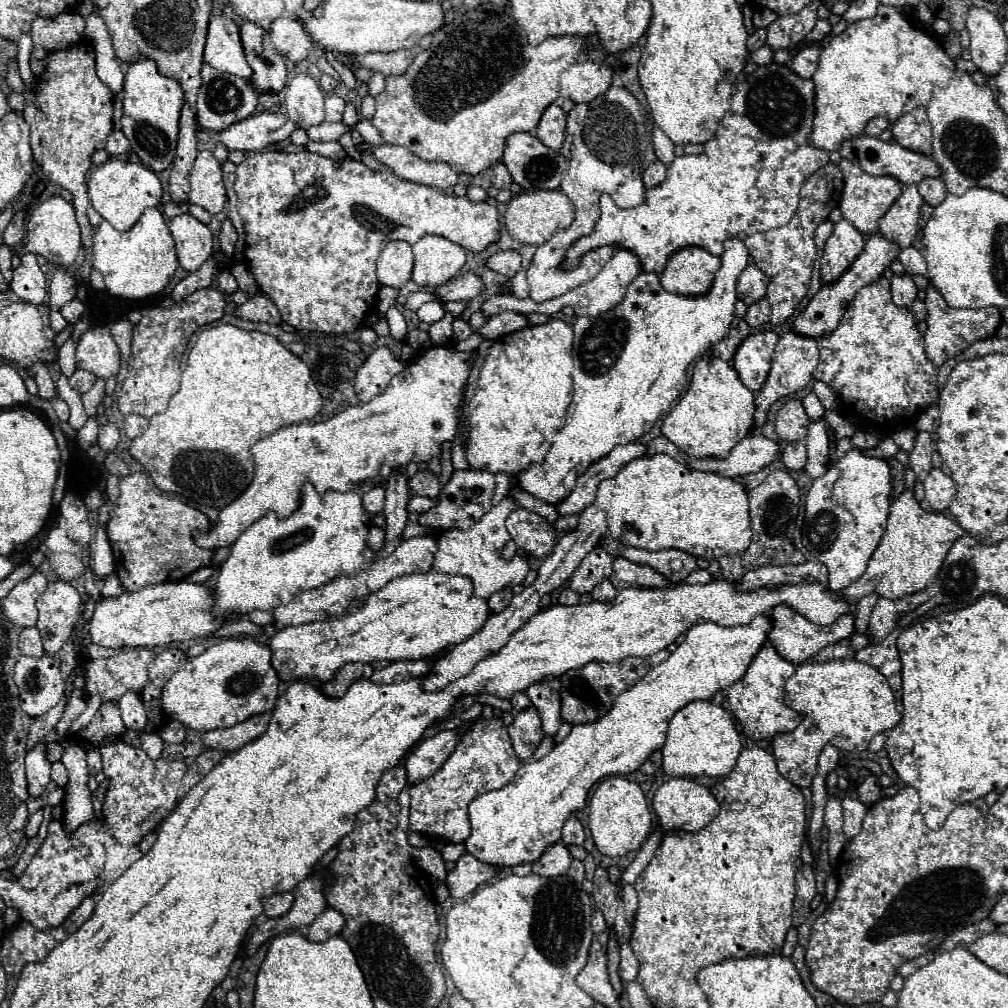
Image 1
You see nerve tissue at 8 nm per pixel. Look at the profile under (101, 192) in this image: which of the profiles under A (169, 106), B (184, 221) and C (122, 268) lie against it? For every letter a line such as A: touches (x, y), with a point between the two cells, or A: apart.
A: touches (148, 168)
B: apart
C: touches (133, 225)

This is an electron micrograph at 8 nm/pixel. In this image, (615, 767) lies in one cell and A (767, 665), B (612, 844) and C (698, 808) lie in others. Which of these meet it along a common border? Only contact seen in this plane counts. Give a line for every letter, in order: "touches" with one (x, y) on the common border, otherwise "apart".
A: touches (747, 667)
B: touches (606, 776)
C: apart

